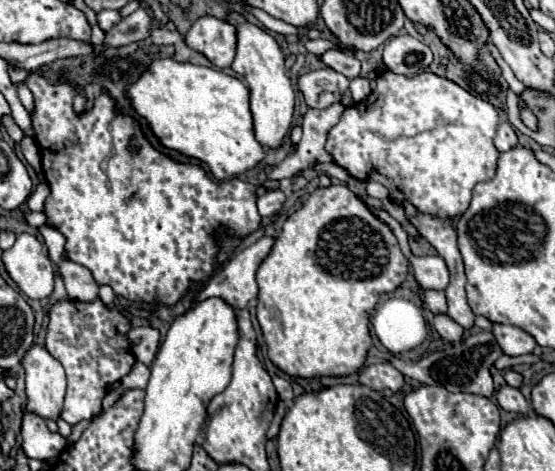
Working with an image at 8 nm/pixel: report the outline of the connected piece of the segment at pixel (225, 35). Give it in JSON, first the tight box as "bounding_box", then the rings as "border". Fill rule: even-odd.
{"bounding_box":[186,16,236,68],"border":[[[200,16],[188,30],[186,44],[202,52],[214,66],[226,68],[236,56],[236,28],[214,16]]]}

